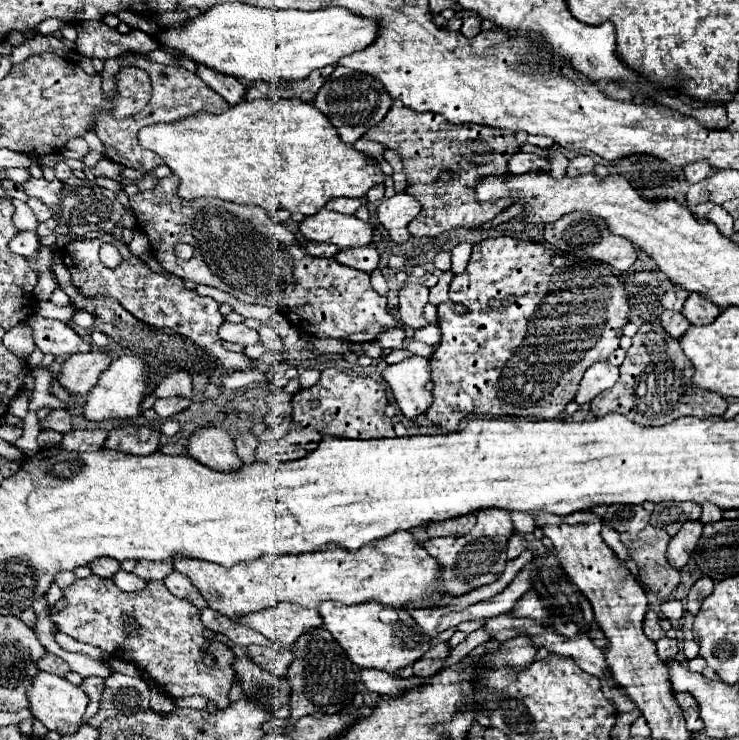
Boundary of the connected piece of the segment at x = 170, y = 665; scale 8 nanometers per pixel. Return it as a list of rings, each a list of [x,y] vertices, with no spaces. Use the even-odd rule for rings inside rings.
[[[92,574],[90,578],[78,578],[70,584],[64,596],[68,602],[66,608],[50,616],[60,632],[144,668],[170,698],[204,696],[212,700],[218,710],[230,706],[228,690],[232,688],[234,678],[234,670],[230,668],[234,660],[232,650],[222,642],[208,642],[202,636],[204,624],[198,608],[172,596],[164,588],[164,582],[148,580],[144,590],[122,592],[114,580],[102,580]],[[206,644],[210,644],[208,650],[216,658],[214,668],[208,668],[202,662]]]

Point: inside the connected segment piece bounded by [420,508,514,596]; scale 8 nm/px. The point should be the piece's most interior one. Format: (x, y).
(478, 558)

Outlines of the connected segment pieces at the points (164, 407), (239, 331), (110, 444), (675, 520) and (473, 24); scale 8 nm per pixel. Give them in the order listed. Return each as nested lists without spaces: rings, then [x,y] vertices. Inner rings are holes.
[[[174,396],[174,398],[158,398],[158,400],[154,402],[152,408],[154,408],[154,412],[156,412],[158,416],[162,416],[162,418],[170,418],[170,416],[174,416],[174,414],[186,410],[188,406],[190,406],[190,400]]]
[[[224,322],[222,328],[218,330],[218,336],[224,342],[238,342],[242,346],[248,346],[248,344],[256,344],[258,342],[258,332],[252,330],[252,328],[248,328],[246,324]]]
[[[124,426],[124,428],[114,428],[108,432],[104,448],[118,450],[124,454],[148,456],[158,450],[158,442],[160,442],[160,432],[156,432],[152,428]]]
[[[656,504],[650,514],[650,524],[678,530],[688,520],[700,520],[702,508],[698,504]]]
[[[462,10],[462,12],[460,12],[460,16],[462,16],[462,20],[464,20],[464,24],[462,24],[462,30],[460,30],[460,32],[462,32],[466,38],[476,36],[476,34],[480,32],[482,18],[480,18],[478,14],[468,14],[466,10]]]

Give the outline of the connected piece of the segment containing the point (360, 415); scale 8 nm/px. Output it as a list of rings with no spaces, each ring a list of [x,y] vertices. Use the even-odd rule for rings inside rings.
[[[328,368],[322,372],[322,378],[316,386],[300,390],[292,398],[294,414],[292,414],[292,428],[280,440],[260,442],[256,448],[256,460],[268,464],[280,464],[288,460],[298,460],[310,454],[324,436],[338,436],[338,438],[358,438],[358,440],[372,440],[372,438],[394,438],[392,420],[384,414],[388,406],[386,386],[374,378],[350,376],[336,368]]]

